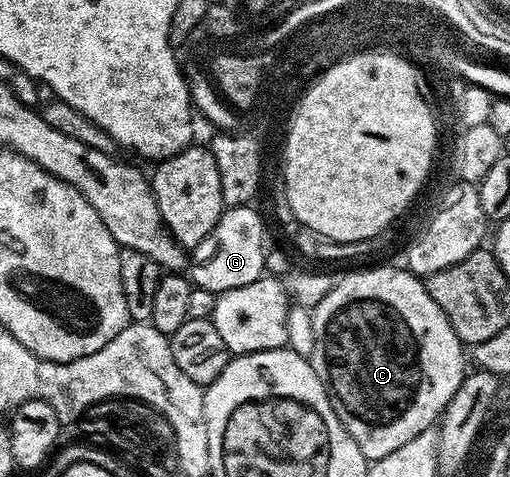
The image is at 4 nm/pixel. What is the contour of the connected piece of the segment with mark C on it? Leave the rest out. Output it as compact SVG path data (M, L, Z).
M370 267L367 271L354 271L351 275L344 277L342 275L332 291L312 307L312 327L315 330L315 351L312 356L314 372L320 377L320 381L330 394L330 404L336 417L340 417L344 429L348 429L352 441L356 441L356 445L360 445L360 453L364 453L367 461L388 457L388 453L400 449L400 445L412 441L412 437L431 430L441 420L442 415L446 412L448 401L452 401L456 389L460 389L462 380L468 374L467 352L466 355L462 352L464 344L452 329L448 317L444 317L444 309L440 309L440 305L436 305L436 301L432 301L425 282L419 276L413 275L408 269L399 267Z

